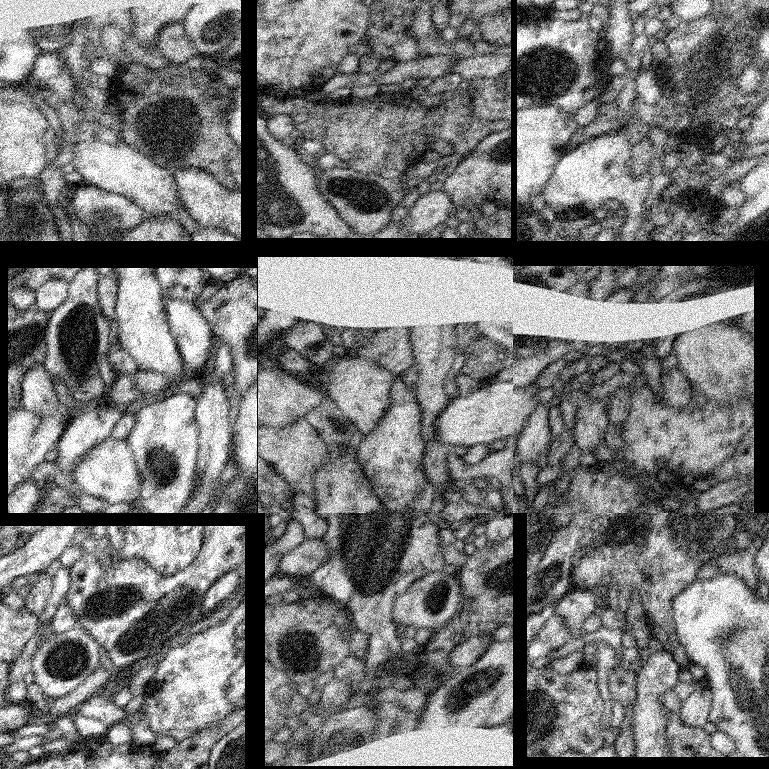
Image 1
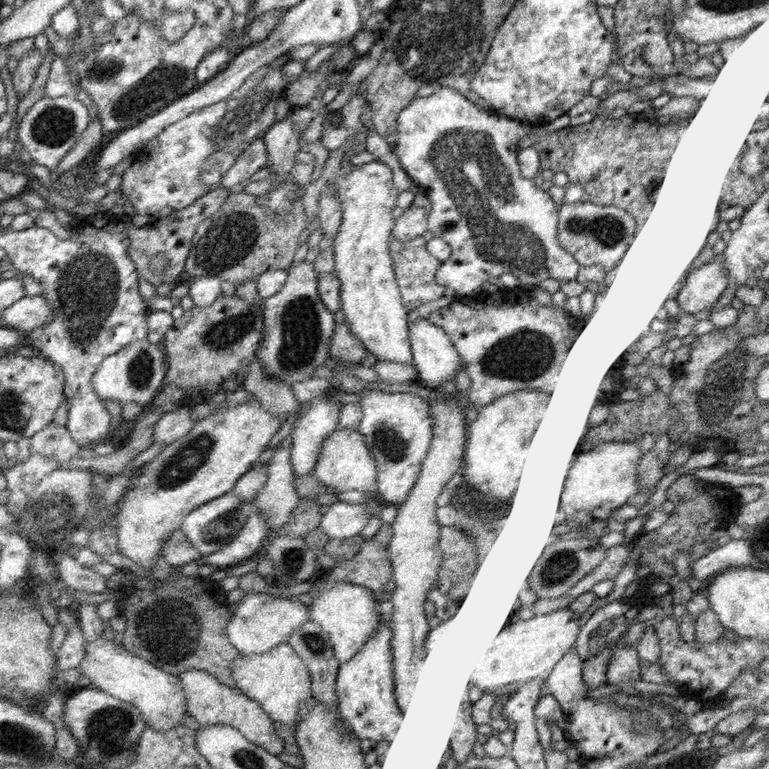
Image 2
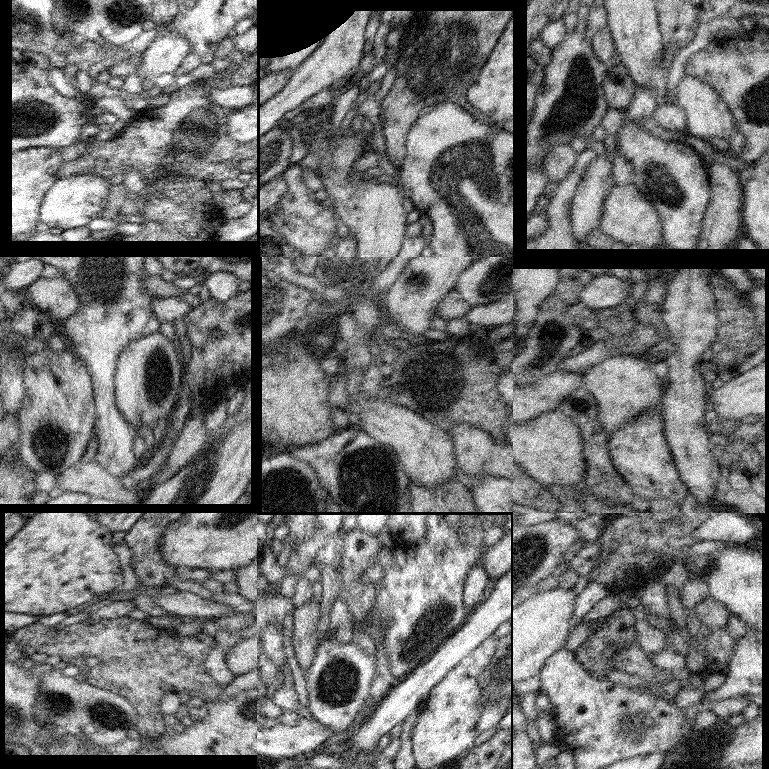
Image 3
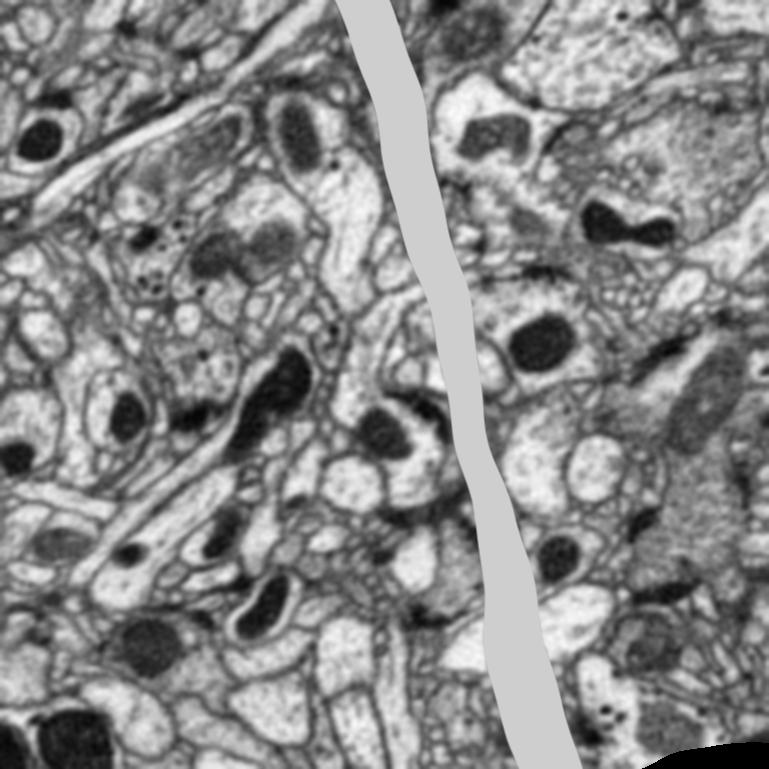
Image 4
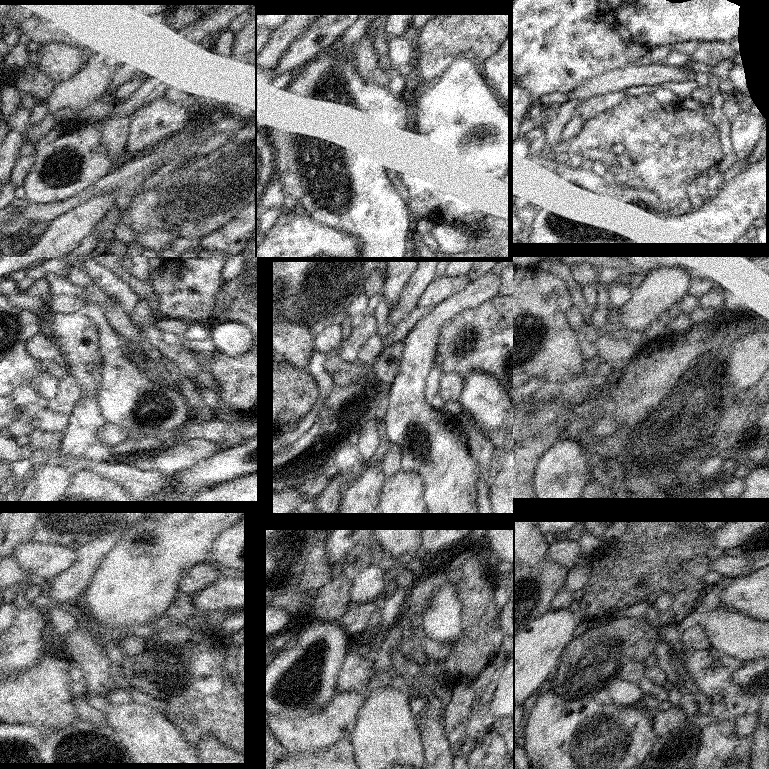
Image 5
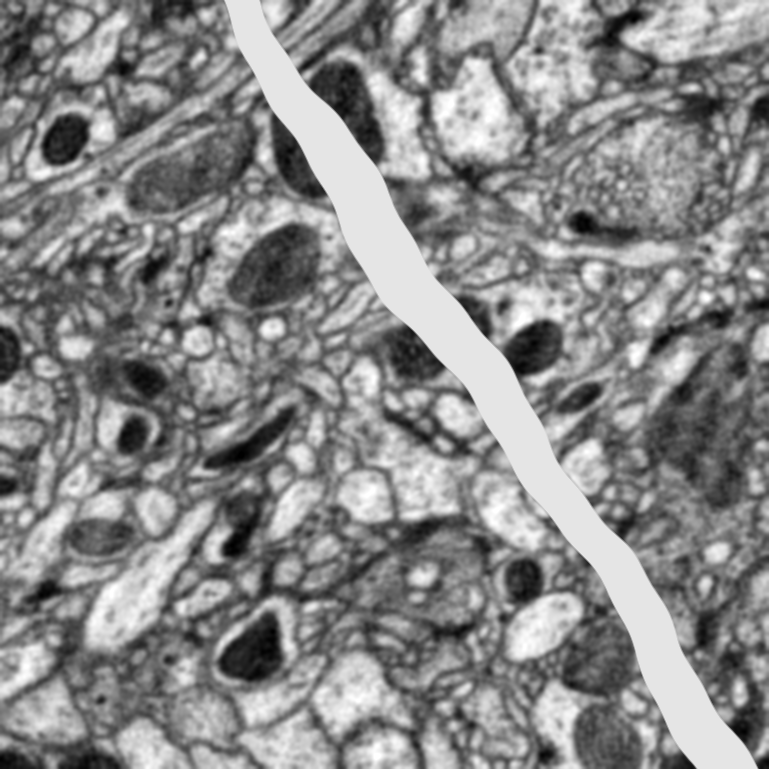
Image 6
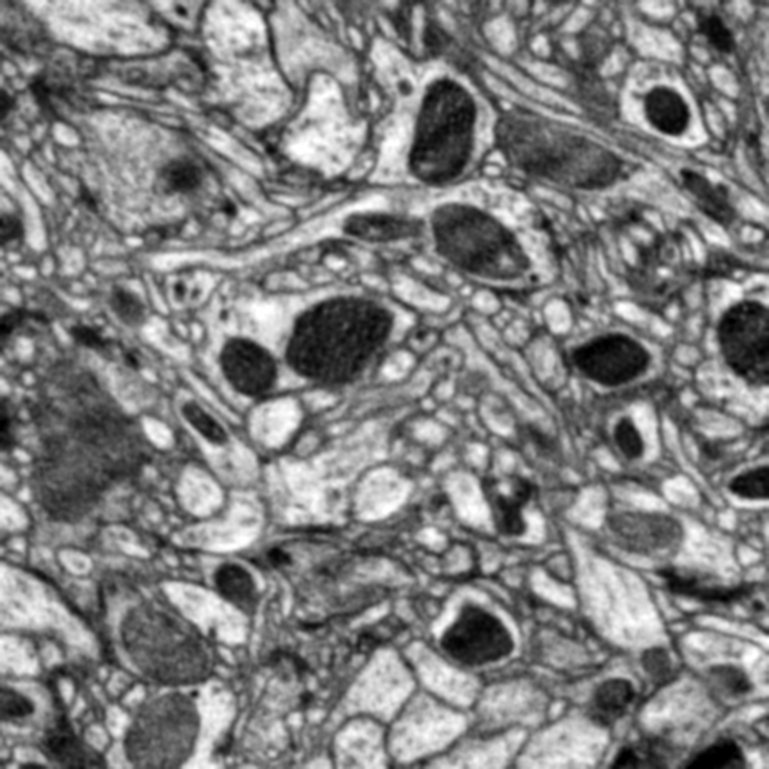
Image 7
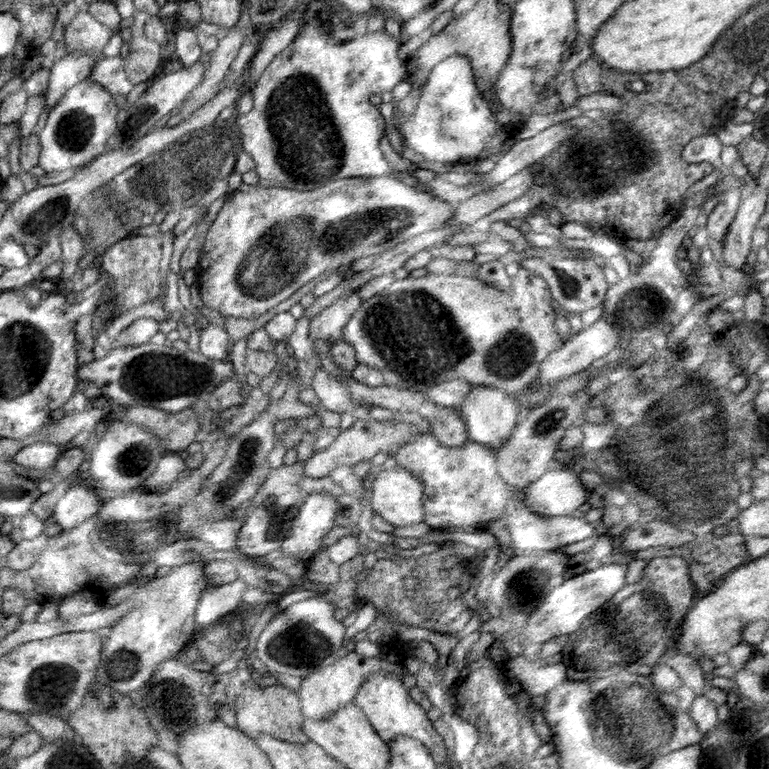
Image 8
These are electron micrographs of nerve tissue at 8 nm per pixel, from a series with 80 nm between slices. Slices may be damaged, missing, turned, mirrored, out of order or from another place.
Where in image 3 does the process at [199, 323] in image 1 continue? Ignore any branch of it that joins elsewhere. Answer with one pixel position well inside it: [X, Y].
[708, 116]

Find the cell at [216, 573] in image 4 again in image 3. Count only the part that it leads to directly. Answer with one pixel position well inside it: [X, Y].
[508, 312]

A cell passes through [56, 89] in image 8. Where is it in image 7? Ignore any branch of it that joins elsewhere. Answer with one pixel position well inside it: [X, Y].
[646, 41]

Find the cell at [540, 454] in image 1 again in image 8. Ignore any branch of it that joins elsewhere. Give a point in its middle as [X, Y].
[613, 728]

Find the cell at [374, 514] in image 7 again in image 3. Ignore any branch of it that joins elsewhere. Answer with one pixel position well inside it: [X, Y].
[629, 217]

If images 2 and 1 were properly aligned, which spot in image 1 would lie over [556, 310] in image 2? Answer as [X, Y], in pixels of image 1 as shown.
[573, 28]

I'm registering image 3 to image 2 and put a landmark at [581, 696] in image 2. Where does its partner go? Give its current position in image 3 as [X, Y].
[576, 687]

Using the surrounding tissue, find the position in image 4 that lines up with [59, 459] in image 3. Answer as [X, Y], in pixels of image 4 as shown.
[21, 467]

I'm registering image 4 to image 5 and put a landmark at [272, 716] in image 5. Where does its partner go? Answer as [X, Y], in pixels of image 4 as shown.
[229, 658]

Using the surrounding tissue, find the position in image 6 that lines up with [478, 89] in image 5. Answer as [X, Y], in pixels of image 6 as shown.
[490, 87]

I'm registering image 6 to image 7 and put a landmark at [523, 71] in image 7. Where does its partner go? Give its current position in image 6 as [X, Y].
[213, 80]

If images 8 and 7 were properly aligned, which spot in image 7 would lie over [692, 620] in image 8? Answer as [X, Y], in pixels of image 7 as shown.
[101, 640]

